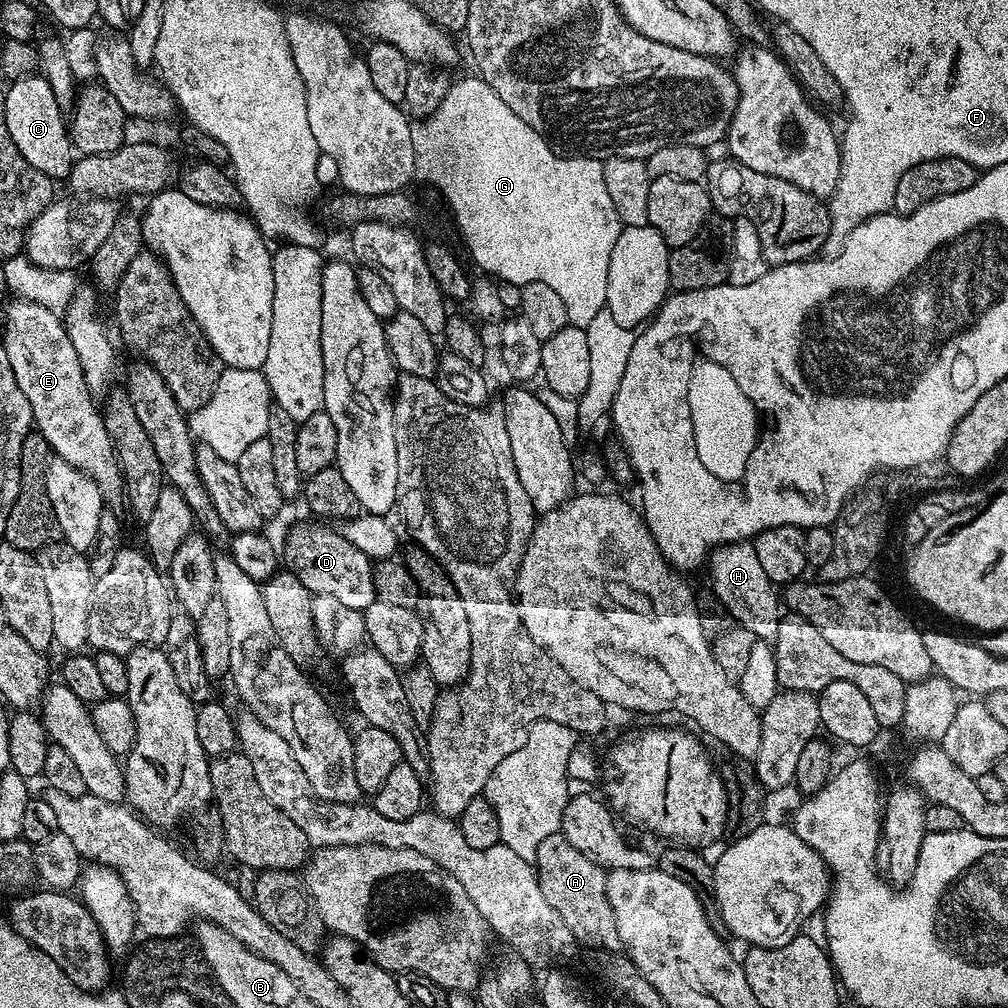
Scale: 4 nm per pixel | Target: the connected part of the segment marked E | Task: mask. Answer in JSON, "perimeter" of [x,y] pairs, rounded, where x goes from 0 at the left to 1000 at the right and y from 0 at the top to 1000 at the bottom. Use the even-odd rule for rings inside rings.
{"perimeter":[[[17,297],[4,321],[2,344],[10,355],[10,367],[30,399],[35,428],[46,435],[49,445],[69,462],[85,468],[99,484],[108,501],[120,499],[121,465],[115,454],[111,436],[103,422],[100,406],[91,398],[92,386],[87,384],[81,359],[69,339],[63,318],[44,304]]]}

